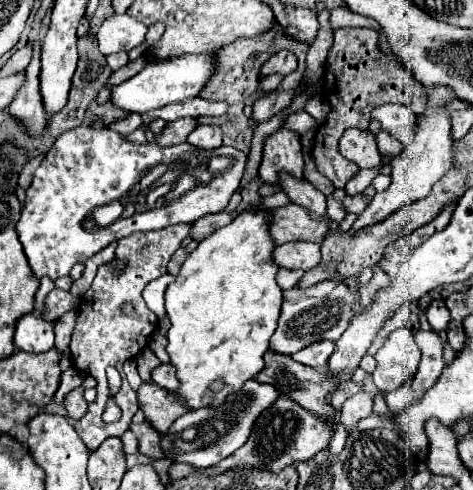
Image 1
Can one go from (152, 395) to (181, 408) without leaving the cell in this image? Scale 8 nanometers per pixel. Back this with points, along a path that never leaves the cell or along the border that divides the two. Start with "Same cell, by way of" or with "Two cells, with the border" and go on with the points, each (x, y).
Same cell, by way of (166, 404)

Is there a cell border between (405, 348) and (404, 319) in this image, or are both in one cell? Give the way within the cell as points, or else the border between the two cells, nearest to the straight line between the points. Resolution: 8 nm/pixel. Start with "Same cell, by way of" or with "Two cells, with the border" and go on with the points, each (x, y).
Two cells, with the border (374, 355), (386, 343), (388, 336), (392, 332), (395, 332), (397, 329), (400, 328), (409, 328), (411, 329), (411, 331), (413, 331)

